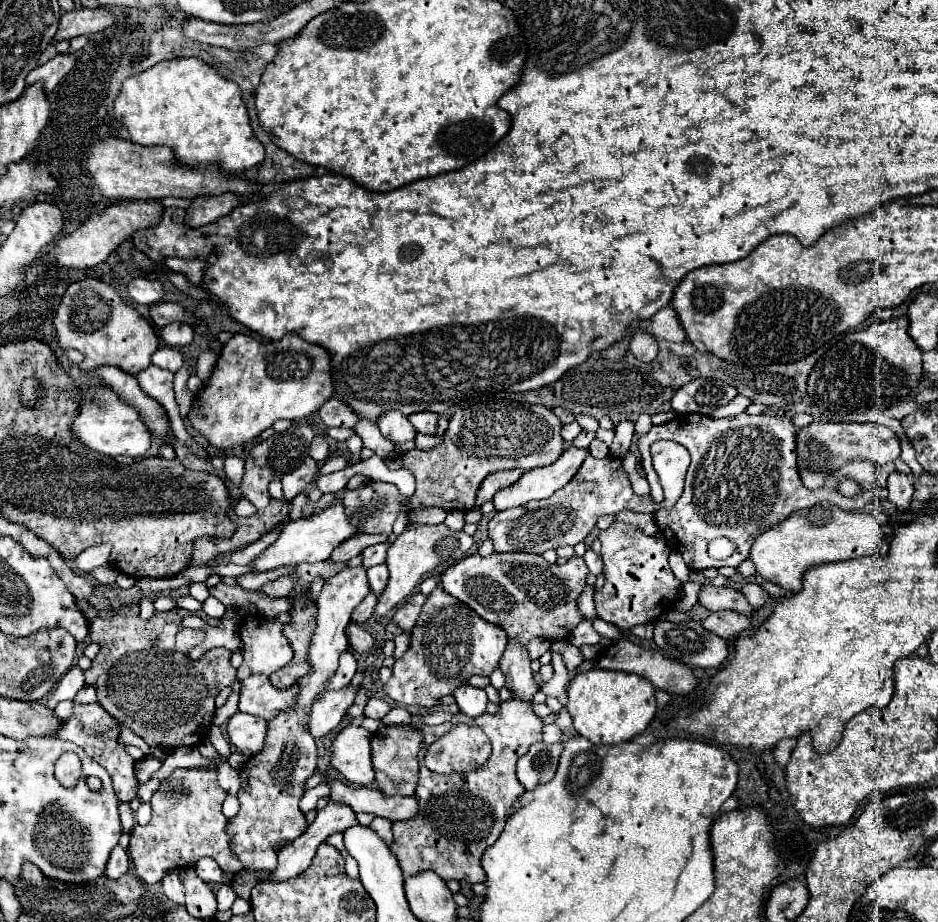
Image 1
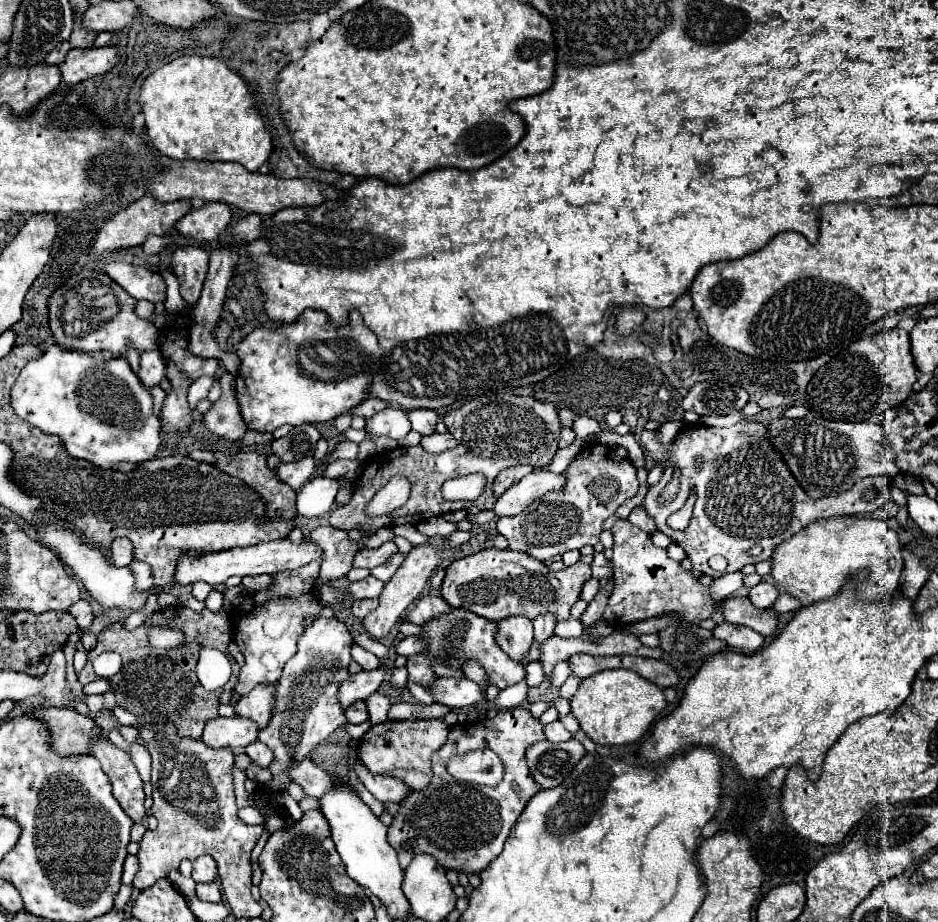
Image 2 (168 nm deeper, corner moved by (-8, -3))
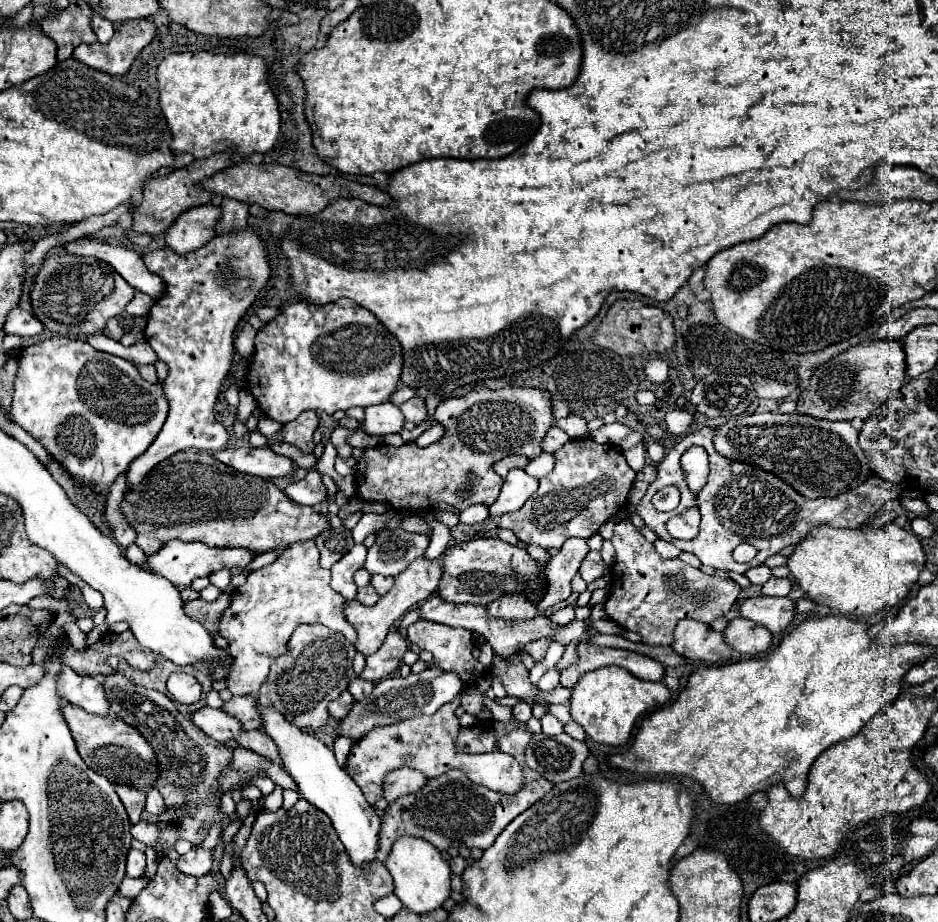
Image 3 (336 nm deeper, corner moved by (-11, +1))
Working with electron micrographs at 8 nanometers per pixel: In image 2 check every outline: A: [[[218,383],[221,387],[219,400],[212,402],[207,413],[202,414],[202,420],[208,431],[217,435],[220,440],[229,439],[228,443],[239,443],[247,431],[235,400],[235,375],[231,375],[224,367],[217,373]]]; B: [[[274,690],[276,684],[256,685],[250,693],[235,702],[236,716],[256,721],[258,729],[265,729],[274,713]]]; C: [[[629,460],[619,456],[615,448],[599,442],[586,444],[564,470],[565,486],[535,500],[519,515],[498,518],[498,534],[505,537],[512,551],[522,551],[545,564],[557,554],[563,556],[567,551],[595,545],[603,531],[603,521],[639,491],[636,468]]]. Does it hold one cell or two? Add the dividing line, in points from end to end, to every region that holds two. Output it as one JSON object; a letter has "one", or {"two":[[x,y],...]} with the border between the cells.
{"A":"one","B":"one","C":"one"}

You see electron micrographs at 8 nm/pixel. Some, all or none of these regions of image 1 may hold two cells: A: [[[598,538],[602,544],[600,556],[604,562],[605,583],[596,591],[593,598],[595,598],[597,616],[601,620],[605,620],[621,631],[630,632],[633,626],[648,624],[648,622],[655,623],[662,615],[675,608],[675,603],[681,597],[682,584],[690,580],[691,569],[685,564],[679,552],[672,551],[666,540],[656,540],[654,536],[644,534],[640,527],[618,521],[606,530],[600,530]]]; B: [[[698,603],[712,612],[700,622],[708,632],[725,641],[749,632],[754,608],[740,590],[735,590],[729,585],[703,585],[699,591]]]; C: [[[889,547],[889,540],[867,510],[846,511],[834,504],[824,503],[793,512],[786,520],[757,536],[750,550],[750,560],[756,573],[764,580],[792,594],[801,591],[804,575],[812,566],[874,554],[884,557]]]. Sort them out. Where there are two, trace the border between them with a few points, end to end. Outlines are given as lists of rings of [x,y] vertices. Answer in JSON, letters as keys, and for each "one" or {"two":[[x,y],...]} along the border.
{"A":{"two":[[672,551],[667,557],[667,561],[672,573],[682,583]]},"B":{"two":[[712,613],[731,609],[745,614],[749,618]]},"C":"one"}

